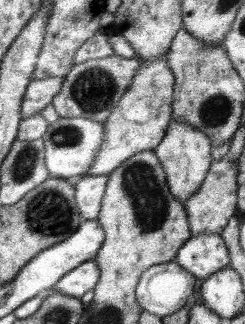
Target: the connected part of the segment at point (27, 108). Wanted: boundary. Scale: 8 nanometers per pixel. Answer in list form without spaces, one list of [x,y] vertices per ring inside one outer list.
[[[65,76],[33,79],[27,88],[22,105],[22,121],[31,115],[38,114],[44,107],[53,103],[60,91]]]

